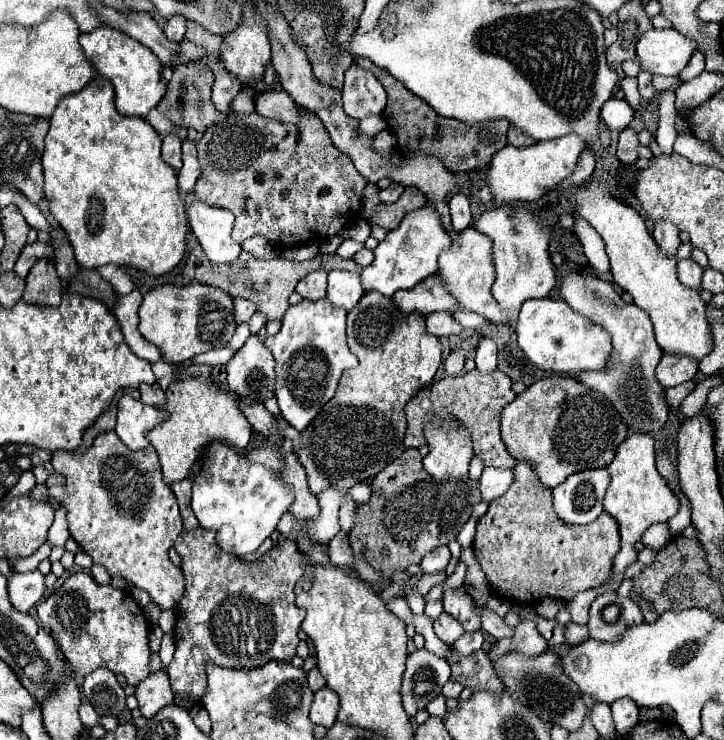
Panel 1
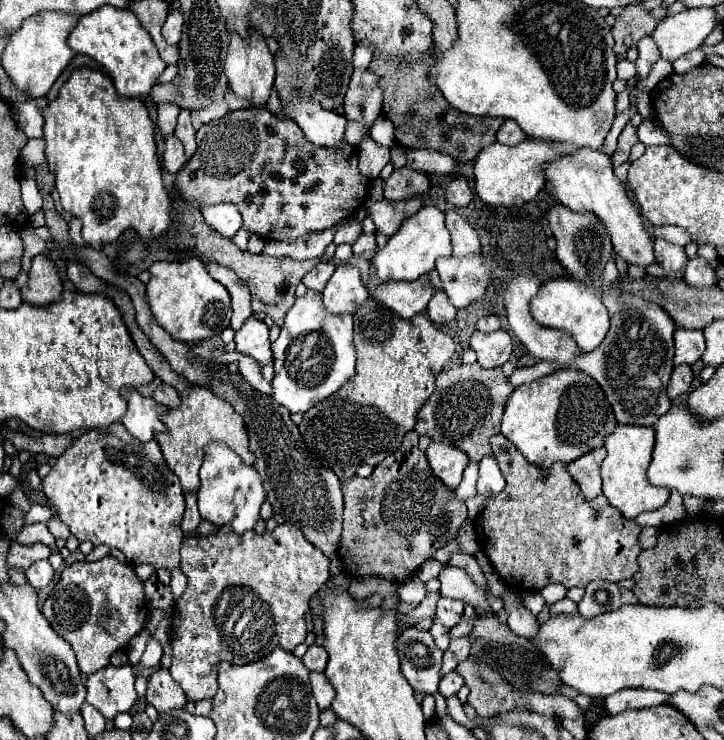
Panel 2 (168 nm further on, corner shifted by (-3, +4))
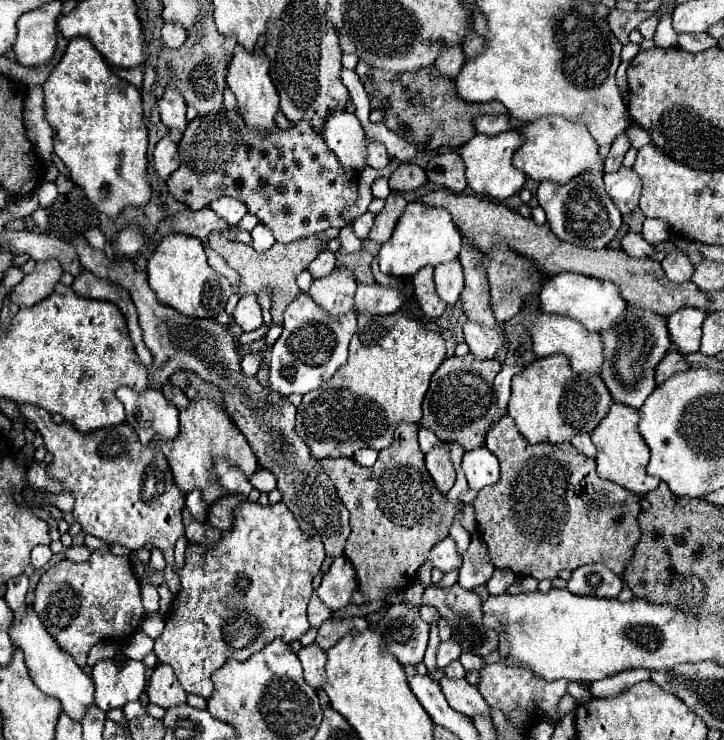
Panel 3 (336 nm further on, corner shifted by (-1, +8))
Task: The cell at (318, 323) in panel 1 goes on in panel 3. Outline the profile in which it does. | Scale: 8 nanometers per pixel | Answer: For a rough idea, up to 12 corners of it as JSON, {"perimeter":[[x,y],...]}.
{"perimeter":[[300,294],[284,312],[268,384],[308,394],[348,362],[356,312]]}

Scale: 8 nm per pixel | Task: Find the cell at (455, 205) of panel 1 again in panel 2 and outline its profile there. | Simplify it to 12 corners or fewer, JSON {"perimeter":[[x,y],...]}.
{"perimeter":[[464,176],[444,186],[450,206],[468,206],[472,190]]}

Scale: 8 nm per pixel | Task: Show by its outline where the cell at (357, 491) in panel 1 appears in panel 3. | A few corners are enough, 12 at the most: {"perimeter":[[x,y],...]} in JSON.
{"perimeter":[[362,448],[354,454],[360,466],[374,466],[376,450]]}

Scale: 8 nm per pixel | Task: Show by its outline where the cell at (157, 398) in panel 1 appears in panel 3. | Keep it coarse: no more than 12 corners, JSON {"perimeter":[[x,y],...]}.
{"perimeter":[[164,386],[164,394],[174,406],[186,408],[190,400],[176,386]]}

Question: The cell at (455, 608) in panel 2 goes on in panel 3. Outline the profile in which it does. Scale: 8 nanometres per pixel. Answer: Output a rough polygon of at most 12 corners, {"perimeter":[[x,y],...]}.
{"perimeter":[[480,536],[464,552],[458,584],[472,590],[494,572]]}

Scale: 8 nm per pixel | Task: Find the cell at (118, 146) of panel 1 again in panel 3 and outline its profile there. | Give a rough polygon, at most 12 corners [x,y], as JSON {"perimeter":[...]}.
{"perimeter":[[74,38],[44,88],[54,154],[108,218],[152,198],[138,88]]}

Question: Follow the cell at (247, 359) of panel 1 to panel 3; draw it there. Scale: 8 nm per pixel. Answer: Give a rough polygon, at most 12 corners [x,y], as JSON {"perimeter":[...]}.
{"perimeter":[[254,296],[240,298],[234,320],[242,332],[262,326],[262,310]]}

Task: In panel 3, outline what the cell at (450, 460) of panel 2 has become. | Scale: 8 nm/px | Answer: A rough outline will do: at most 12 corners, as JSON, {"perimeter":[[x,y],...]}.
{"perimeter":[[438,442],[426,468],[442,494],[456,482],[450,450]]}

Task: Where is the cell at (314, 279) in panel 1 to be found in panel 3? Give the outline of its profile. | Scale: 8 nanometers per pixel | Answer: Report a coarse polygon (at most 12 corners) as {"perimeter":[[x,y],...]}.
{"perimeter":[[330,250],[308,264],[312,278],[324,278],[336,268]]}

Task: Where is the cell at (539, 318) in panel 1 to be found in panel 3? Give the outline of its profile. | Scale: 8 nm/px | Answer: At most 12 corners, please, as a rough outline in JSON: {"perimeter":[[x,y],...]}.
{"perimeter":[[546,280],[538,304],[588,332],[610,328],[626,302],[608,280]]}

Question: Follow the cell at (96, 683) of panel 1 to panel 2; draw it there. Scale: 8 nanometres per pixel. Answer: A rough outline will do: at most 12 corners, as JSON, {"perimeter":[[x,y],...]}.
{"perimeter":[[134,666],[100,668],[88,676],[88,704],[104,718],[136,700]]}

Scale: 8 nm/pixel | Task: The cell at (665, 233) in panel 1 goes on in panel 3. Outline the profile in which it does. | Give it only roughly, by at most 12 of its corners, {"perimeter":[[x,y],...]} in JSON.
{"perimeter":[[668,252],[662,260],[666,276],[686,282],[692,262],[682,252]]}

